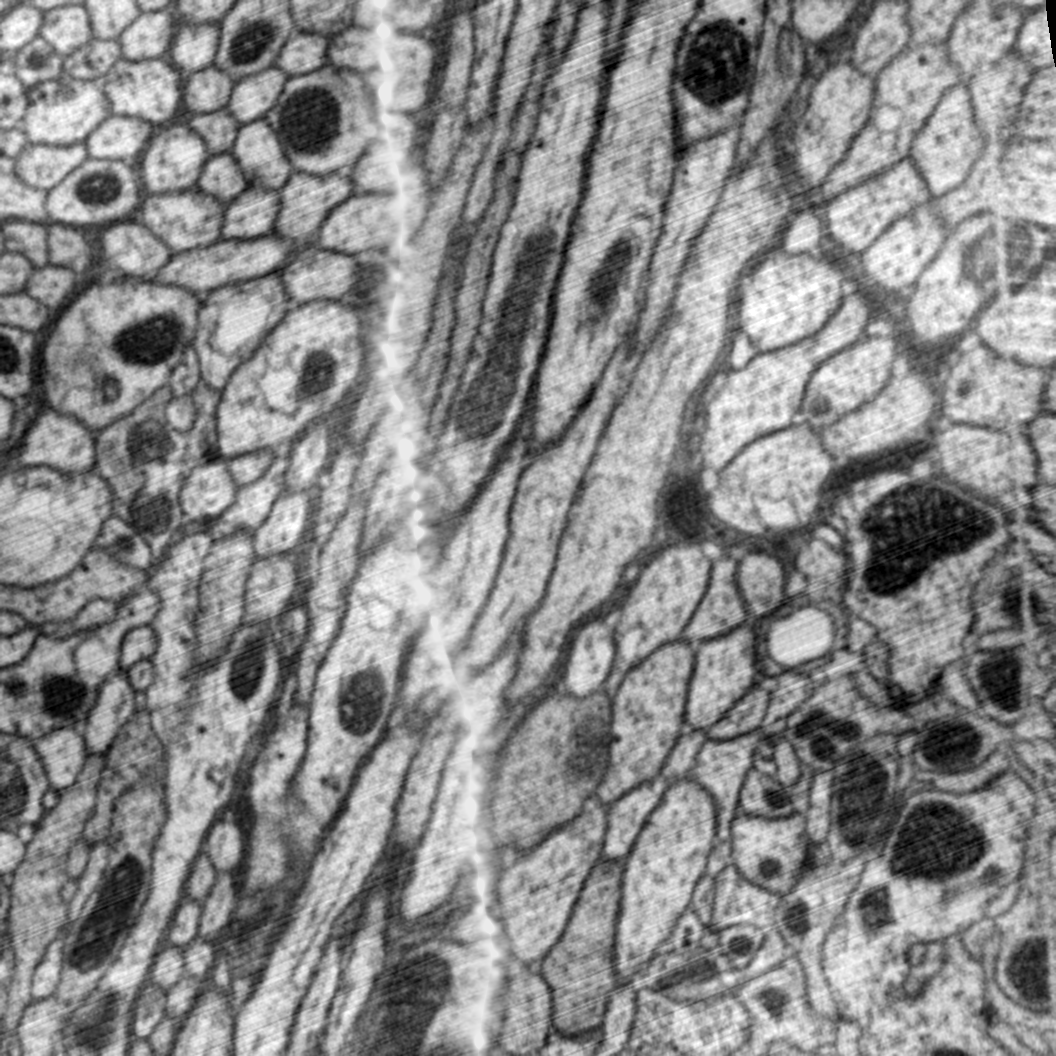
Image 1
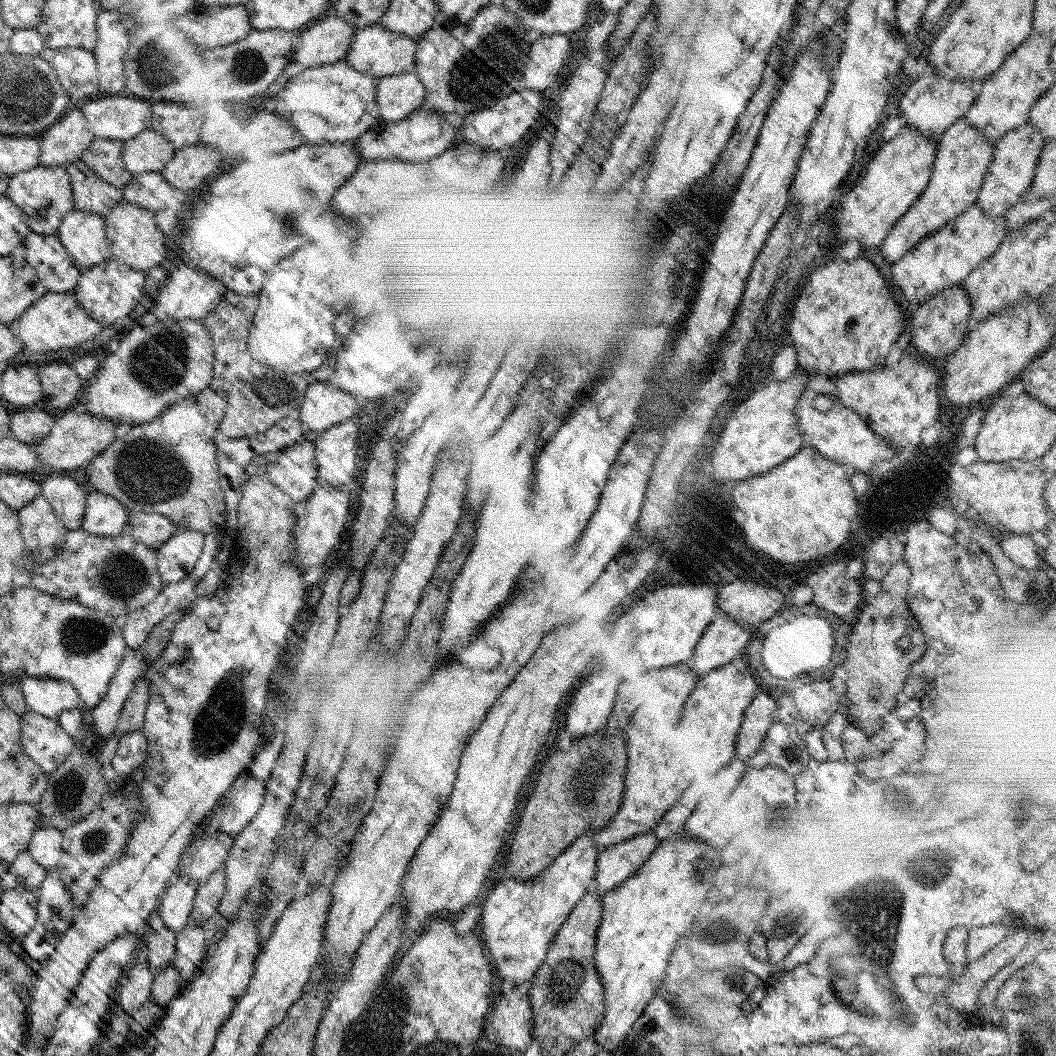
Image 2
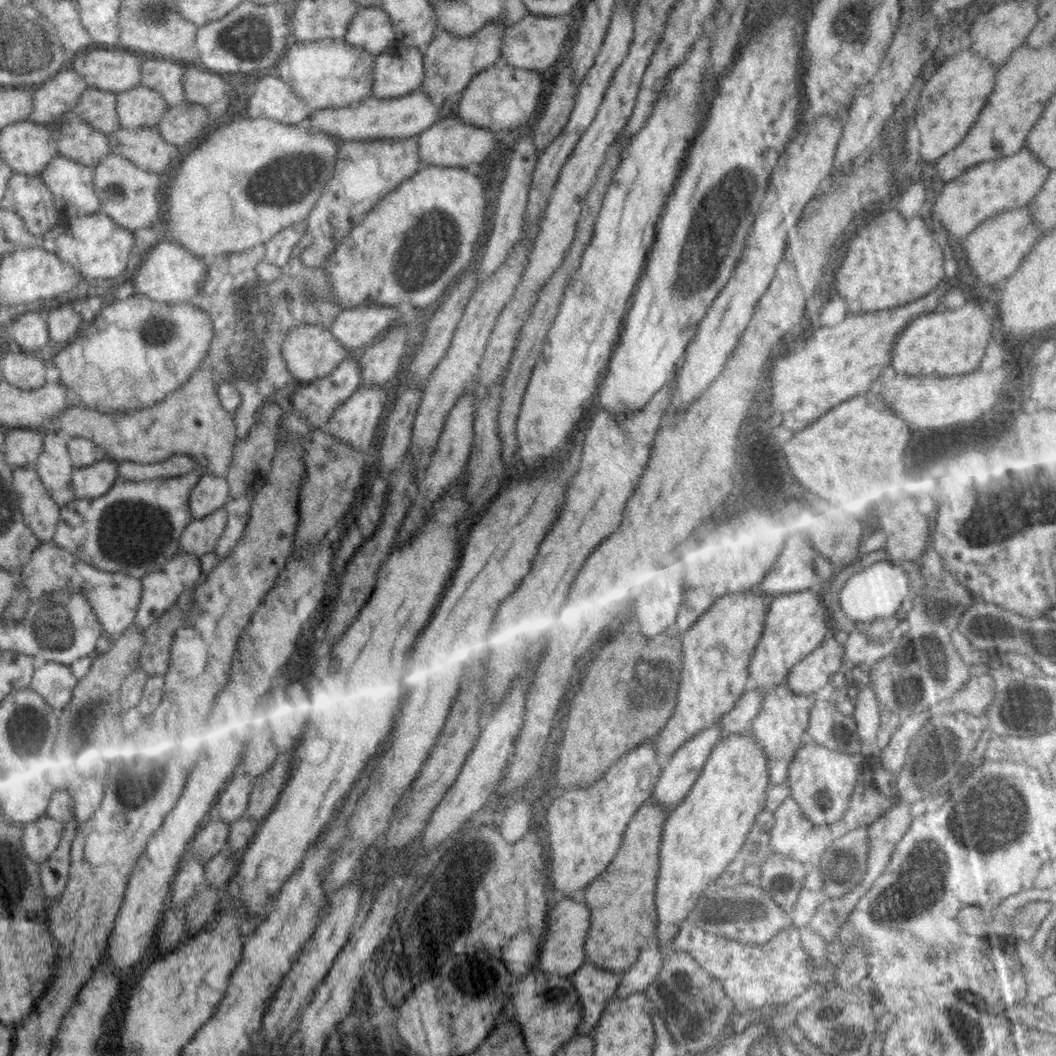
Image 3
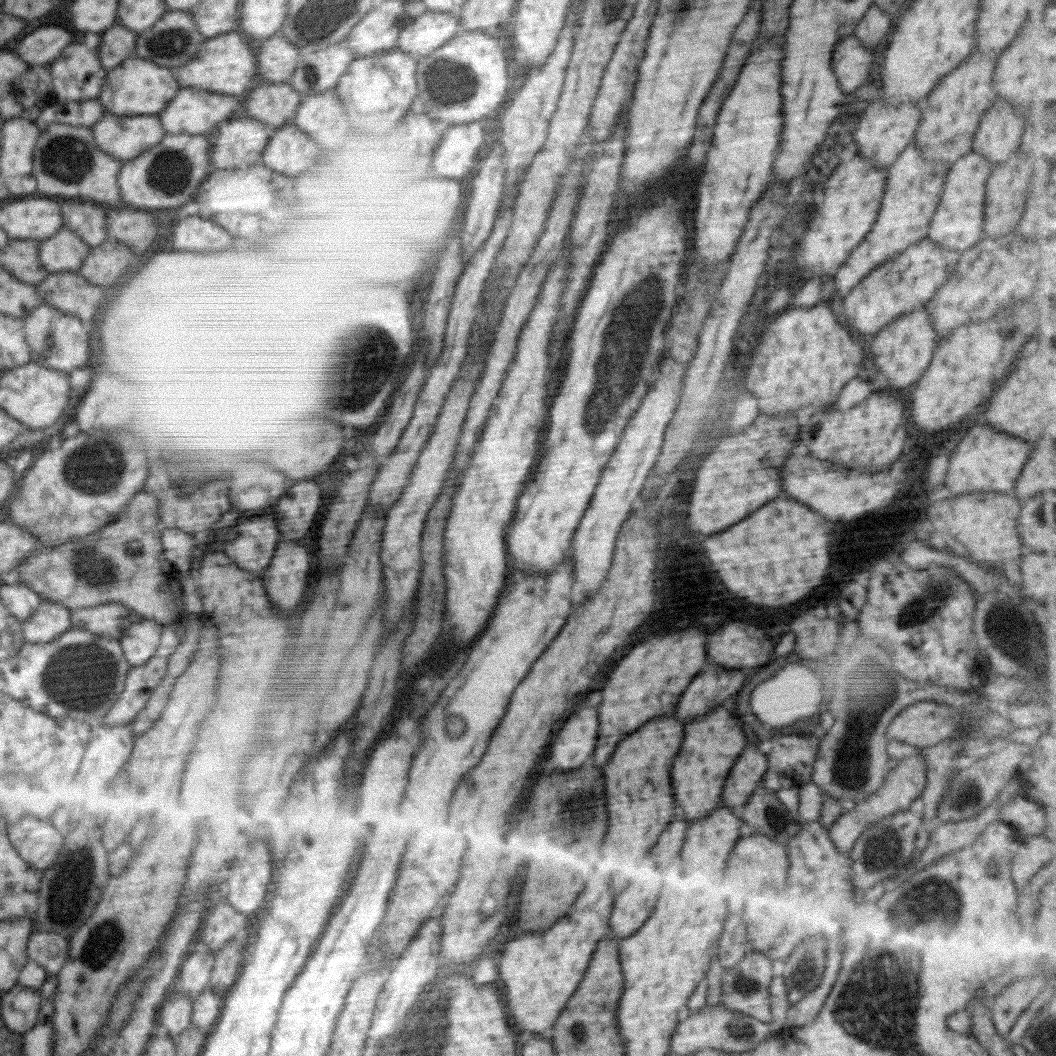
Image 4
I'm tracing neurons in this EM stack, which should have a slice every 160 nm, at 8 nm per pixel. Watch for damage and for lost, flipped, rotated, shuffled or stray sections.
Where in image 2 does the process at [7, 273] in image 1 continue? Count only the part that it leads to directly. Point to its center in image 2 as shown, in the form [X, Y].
[148, 152]

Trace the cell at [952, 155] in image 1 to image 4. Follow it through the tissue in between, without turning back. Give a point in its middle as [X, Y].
[958, 223]

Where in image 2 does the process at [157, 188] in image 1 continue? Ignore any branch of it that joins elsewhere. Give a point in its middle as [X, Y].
[327, 41]

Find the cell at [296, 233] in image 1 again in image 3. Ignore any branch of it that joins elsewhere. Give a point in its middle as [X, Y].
[451, 62]

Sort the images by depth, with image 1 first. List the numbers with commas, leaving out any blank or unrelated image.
1, 3, 4, 2

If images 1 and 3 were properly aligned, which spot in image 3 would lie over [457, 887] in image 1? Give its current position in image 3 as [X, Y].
[519, 769]

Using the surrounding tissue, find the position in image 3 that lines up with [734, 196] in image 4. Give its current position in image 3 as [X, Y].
[821, 101]

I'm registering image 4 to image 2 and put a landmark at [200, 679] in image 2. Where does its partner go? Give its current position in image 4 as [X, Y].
[163, 770]

